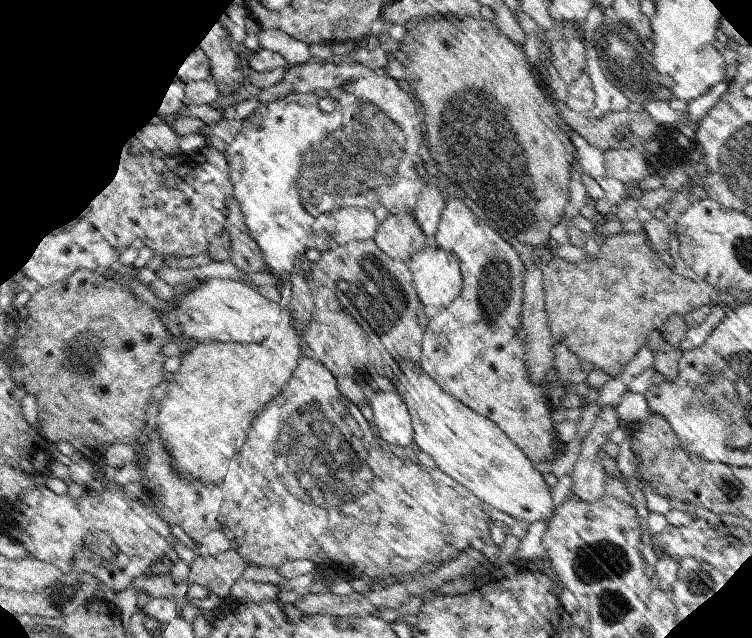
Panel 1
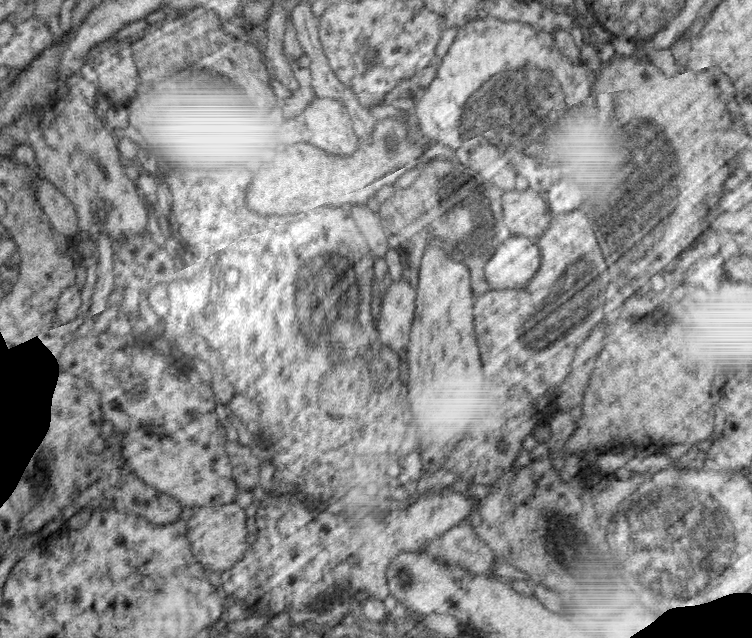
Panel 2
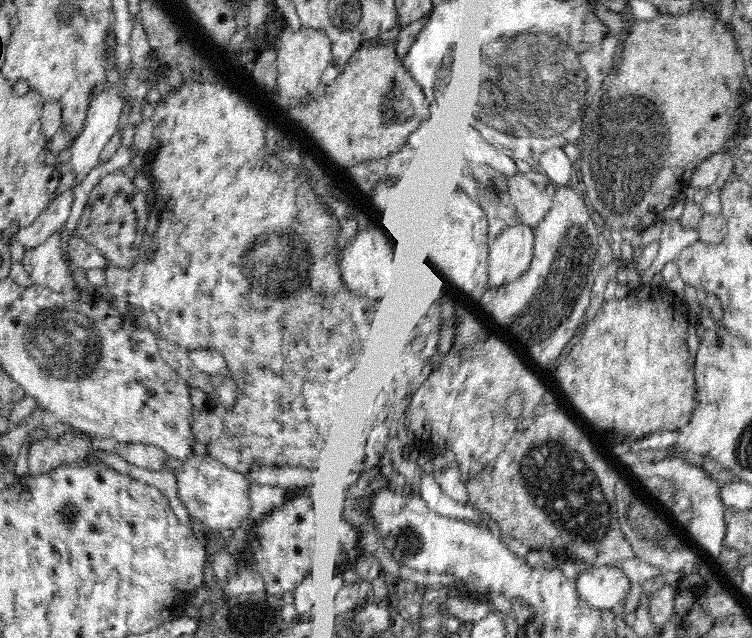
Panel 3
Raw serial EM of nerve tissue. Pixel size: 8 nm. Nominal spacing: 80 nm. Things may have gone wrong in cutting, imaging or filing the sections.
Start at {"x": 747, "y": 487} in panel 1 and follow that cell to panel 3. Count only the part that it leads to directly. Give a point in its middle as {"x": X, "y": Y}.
{"x": 553, "y": 483}

